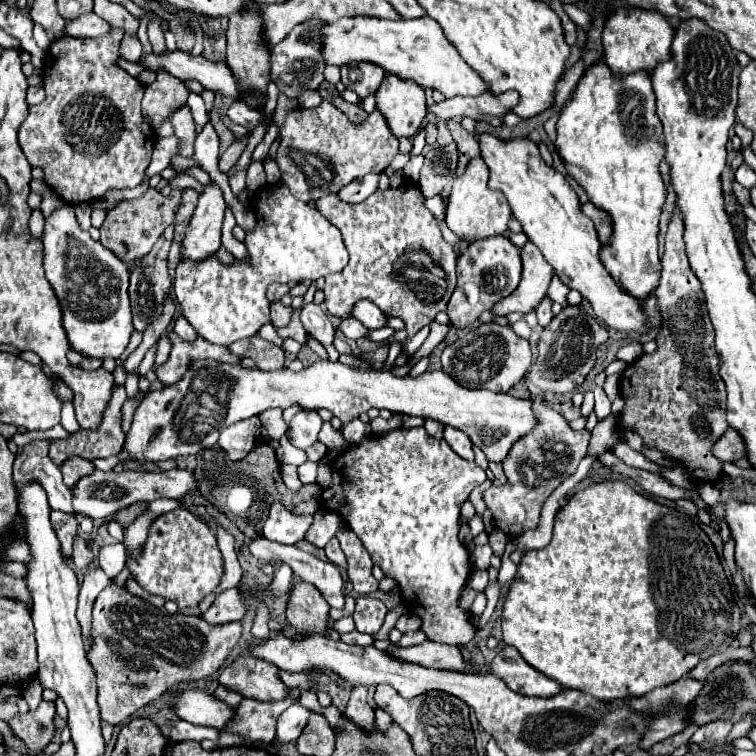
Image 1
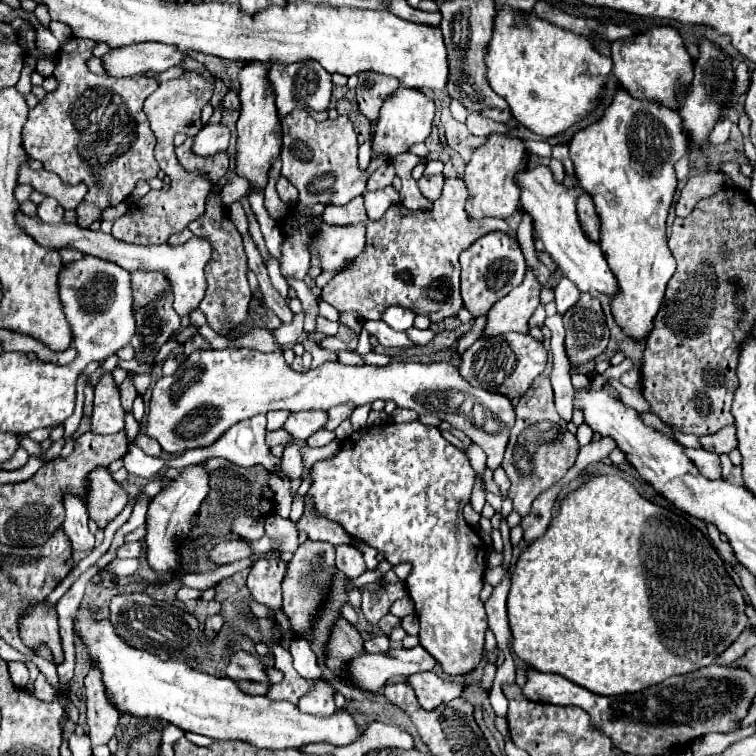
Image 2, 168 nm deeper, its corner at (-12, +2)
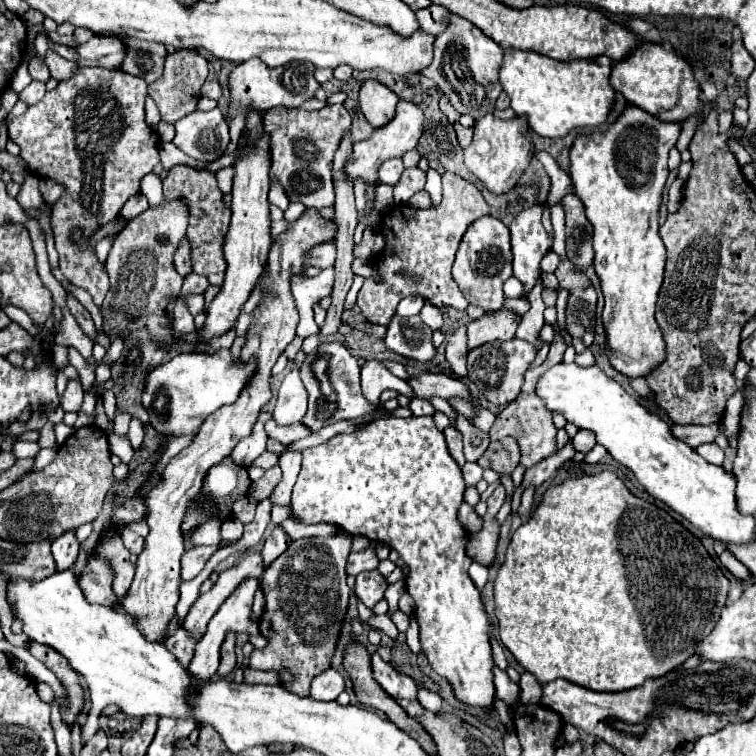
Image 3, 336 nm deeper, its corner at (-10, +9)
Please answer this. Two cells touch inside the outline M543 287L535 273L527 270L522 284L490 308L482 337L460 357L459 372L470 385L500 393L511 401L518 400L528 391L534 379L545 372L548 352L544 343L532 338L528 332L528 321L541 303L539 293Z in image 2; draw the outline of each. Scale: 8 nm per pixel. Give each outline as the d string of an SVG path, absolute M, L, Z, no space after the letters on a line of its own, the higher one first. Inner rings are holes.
M527 270L524 281L519 286L516 286L507 296L501 298L490 308L486 315L486 325L482 331L482 337L492 338L495 336L501 336L501 334L509 332L518 332L520 334L529 334L528 321L536 311L536 307L539 306L540 289L543 289L543 285L540 285L535 277L533 271Z
M509 332L492 338L481 337L460 357L459 372L475 388L500 393L509 400L518 400L528 391L534 379L544 373L548 352L539 340L530 334Z

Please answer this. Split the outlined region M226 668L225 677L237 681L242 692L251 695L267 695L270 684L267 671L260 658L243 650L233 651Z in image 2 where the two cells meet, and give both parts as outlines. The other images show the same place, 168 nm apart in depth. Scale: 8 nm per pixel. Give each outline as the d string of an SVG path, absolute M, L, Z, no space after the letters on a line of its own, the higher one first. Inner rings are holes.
M243 650L233 651L226 668L225 677L234 681L249 680L267 684L267 671L260 658L251 656Z
M249 680L237 681L238 688L242 692L251 694L251 695L267 695L270 684L264 684L260 682L254 682Z

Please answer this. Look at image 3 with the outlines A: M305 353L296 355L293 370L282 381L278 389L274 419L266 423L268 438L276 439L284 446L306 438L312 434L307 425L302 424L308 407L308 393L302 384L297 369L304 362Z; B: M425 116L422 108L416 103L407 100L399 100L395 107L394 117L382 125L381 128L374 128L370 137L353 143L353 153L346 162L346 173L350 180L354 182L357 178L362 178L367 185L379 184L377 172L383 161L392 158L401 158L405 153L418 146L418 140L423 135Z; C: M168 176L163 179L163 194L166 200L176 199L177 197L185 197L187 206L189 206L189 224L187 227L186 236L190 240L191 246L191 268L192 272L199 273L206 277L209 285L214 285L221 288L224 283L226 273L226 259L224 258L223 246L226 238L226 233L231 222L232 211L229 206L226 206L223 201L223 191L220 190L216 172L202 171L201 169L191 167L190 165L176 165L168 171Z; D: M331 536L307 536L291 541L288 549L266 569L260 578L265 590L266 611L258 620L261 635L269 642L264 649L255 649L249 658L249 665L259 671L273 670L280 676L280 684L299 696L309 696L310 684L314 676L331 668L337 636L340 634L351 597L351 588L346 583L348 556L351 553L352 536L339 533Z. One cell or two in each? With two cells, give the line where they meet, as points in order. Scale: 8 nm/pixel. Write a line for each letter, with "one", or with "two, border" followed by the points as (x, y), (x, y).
A: two, border (274, 419), (280, 425), (300, 422)
B: one
C: one
D: one

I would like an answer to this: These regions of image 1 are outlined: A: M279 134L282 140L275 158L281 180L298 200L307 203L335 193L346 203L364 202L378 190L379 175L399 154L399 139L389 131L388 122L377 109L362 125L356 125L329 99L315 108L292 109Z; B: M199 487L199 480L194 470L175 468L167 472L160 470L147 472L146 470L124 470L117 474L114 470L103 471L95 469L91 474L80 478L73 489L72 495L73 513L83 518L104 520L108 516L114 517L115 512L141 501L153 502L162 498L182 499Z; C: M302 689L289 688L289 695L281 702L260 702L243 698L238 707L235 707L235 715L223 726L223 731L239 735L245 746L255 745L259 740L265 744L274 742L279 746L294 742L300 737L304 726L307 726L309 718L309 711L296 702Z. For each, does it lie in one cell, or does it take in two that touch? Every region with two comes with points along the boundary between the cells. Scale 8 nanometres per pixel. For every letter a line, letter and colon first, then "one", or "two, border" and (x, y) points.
A: two, border (378, 175), (376, 173), (367, 173), (361, 177), (356, 177), (336, 192)
B: one
C: two, border (295, 702), (277, 718), (274, 728), (274, 741)

